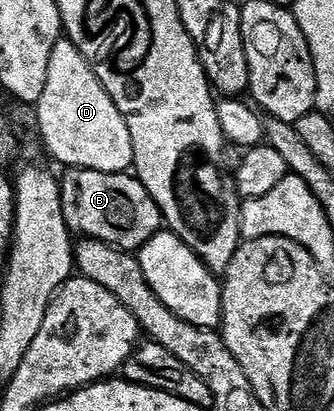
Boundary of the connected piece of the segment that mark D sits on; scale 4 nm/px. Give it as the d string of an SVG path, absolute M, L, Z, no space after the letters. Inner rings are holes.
M62 37L54 45L54 53L50 57L50 69L46 73L46 89L42 89L42 97L35 104L36 119L40 122L40 135L48 146L48 151L60 163L65 163L65 168L83 167L94 169L102 173L124 173L132 167L134 145L130 145L130 129L126 129L126 121L122 113L118 113L118 105L102 89L94 69L78 53L78 49L67 39Z

